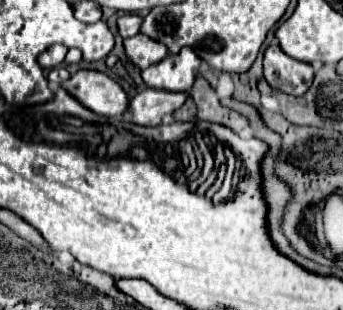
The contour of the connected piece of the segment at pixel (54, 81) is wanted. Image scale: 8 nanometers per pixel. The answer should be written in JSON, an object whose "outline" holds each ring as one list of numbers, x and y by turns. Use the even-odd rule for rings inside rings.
{"outline":[[56,67,56,69,52,69,52,71,48,73,48,81,50,81,52,91,56,91,68,77,70,77,70,73,68,73,64,67]]}

